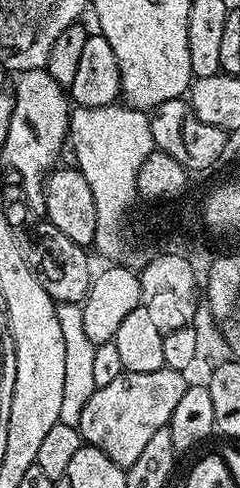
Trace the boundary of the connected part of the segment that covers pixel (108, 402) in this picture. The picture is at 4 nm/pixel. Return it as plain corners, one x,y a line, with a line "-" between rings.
167,367
119,374
119,378
114,378
107,386
96,388
91,398
87,398
87,406
83,406
83,414
77,423
82,441
90,448
103,450
103,454
121,468
129,468
147,447
147,441
154,436
155,430
168,425
186,387
183,372

